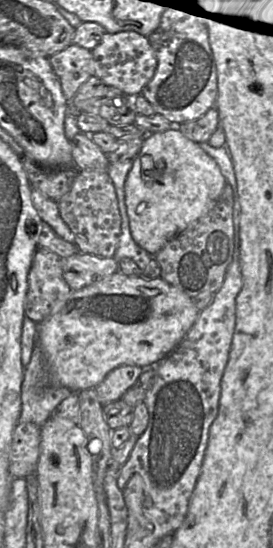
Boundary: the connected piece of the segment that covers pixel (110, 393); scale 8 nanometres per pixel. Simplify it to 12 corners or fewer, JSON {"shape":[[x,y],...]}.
{"shape":[[111,370],[96,387],[101,404],[121,399],[144,371]]}

